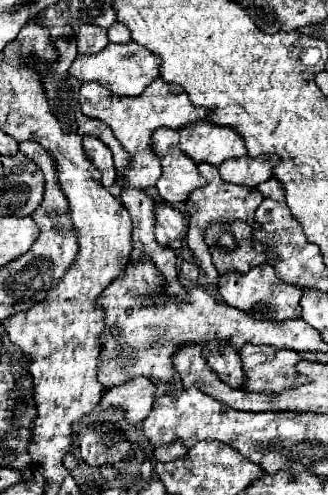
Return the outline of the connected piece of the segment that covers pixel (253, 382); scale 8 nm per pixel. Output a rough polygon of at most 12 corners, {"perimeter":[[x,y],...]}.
{"perimeter":[[244,344],[238,352],[248,392],[282,392],[294,374],[294,350]]}

